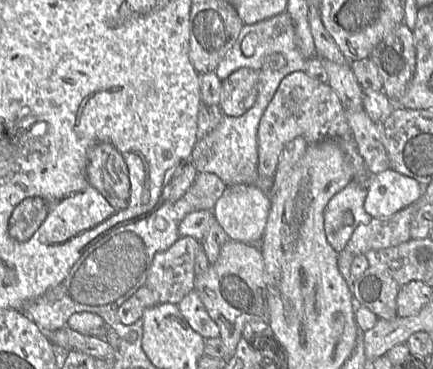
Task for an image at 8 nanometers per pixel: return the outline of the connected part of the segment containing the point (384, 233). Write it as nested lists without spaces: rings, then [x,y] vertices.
[[[411,204],[390,217],[372,218],[368,224],[359,225],[355,229],[344,250],[358,256],[372,249],[393,247],[410,240],[410,224],[415,212],[416,204]]]

